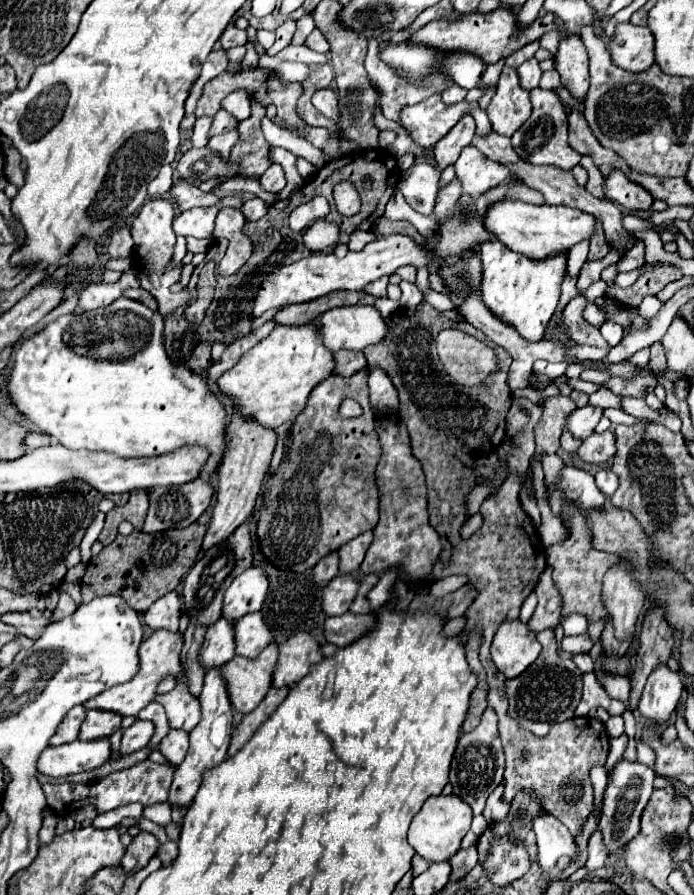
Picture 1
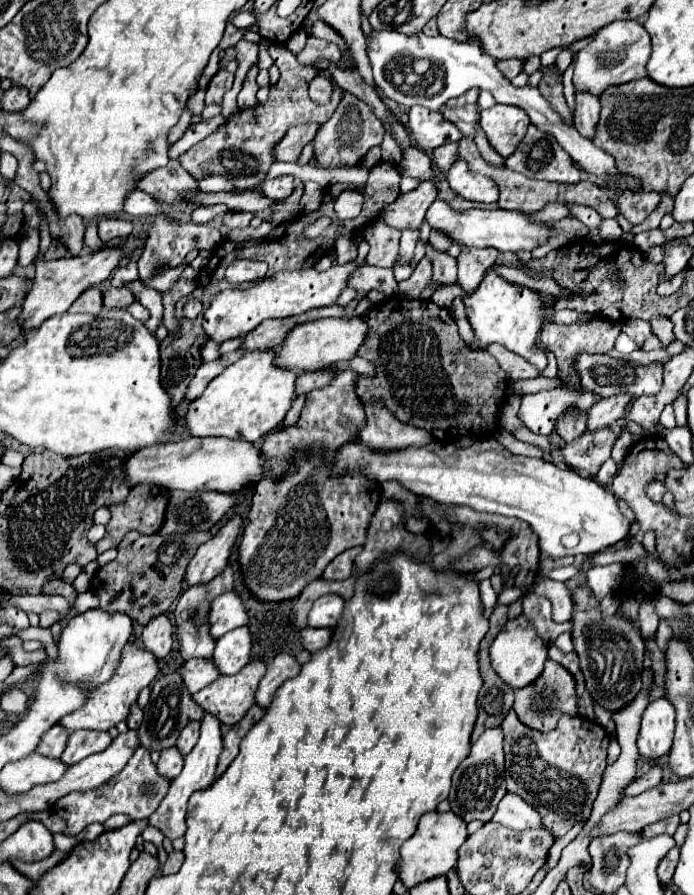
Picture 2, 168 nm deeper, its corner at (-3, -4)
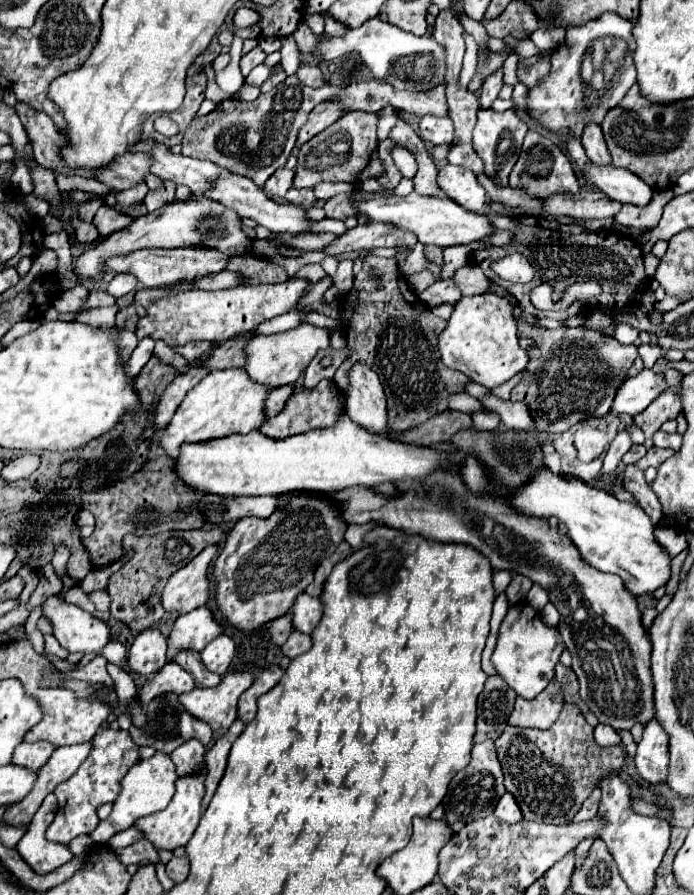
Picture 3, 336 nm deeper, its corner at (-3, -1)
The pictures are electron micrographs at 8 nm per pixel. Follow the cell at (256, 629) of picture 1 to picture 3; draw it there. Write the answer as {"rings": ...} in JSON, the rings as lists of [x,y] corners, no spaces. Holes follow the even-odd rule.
{"rings":[[[219,635],[213,639],[203,651],[201,651],[201,661],[205,667],[217,675],[225,675],[233,657],[235,657],[235,641],[227,635]]]}

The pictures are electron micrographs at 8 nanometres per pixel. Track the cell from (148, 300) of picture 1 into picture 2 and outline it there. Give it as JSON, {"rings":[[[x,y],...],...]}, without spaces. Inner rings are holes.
{"rings":[[[109,284],[99,286],[101,292],[105,292],[105,306],[107,308],[127,308],[131,302],[135,302],[135,296],[129,288],[113,288]]]}

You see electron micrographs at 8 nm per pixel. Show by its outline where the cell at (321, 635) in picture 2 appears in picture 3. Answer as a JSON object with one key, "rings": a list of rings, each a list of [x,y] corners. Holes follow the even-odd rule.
{"rings":[[[293,631],[293,633],[289,635],[289,639],[287,639],[287,643],[285,643],[281,649],[283,649],[283,653],[285,653],[287,657],[295,659],[295,657],[307,653],[309,647],[311,647],[311,635],[305,635],[305,633],[301,633],[301,631]]]}

